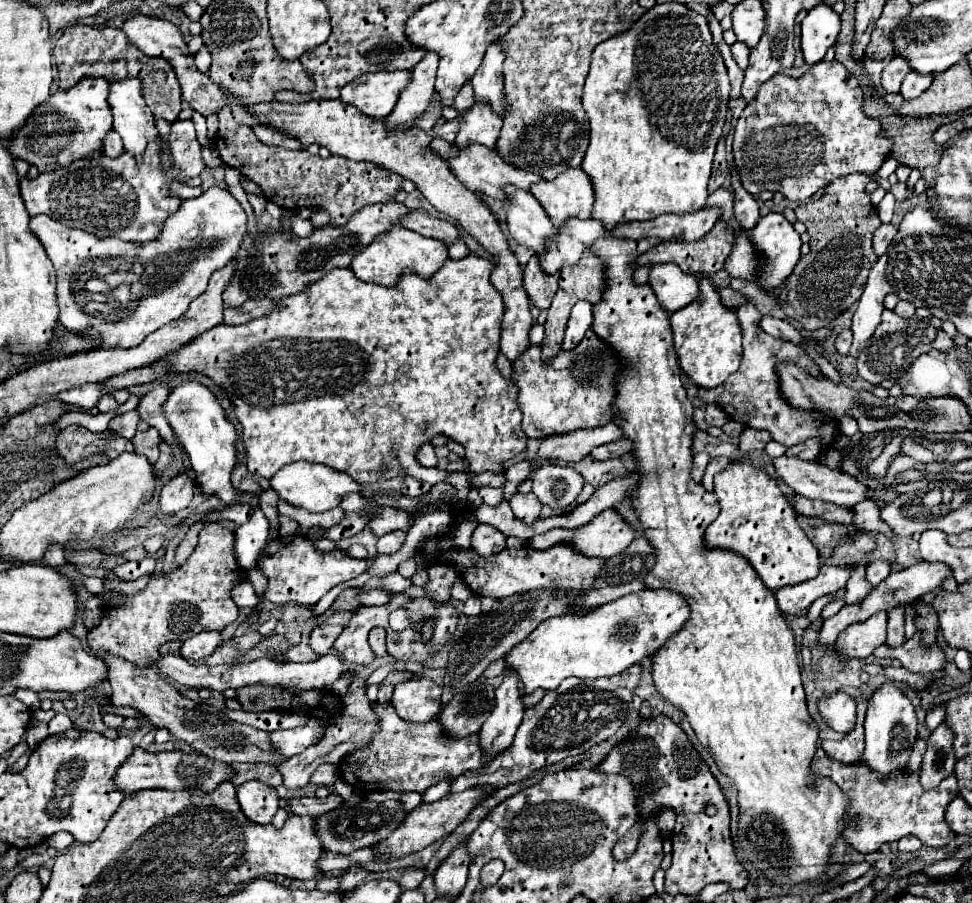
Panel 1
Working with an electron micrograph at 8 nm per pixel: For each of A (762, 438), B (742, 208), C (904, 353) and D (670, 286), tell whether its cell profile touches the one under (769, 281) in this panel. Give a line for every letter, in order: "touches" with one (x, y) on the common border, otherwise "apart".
A: apart
B: touches (755, 225)
C: apart
D: apart

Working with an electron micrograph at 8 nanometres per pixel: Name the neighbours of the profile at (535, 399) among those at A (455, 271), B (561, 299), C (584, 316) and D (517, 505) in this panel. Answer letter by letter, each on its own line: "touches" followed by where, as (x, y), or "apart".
A: touches (519, 408)
B: touches (544, 359)
C: touches (577, 343)
D: apart

